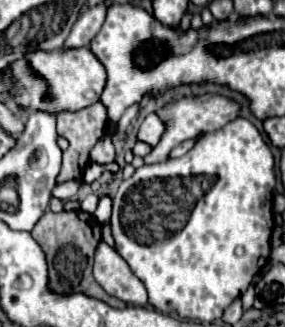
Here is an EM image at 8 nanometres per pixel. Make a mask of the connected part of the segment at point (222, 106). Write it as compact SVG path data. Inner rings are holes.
M208 93L208 95L200 95L200 97L182 97L182 99L176 99L174 103L168 103L164 105L162 109L156 111L156 115L162 119L164 123L164 133L160 137L160 143L152 149L152 153L148 157L144 157L144 163L146 165L152 165L152 163L160 163L160 161L166 161L168 159L168 153L172 147L180 145L182 141L188 141L188 139L198 139L206 133L212 133L220 127L224 127L226 123L238 119L240 115L240 103L232 101L230 97L226 95L218 95L218 93Z

